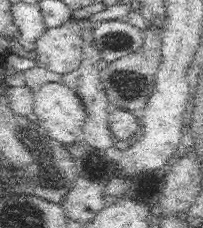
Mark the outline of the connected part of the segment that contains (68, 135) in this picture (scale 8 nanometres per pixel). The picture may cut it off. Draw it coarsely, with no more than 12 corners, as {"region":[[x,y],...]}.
{"region":[[44,82],[33,112],[49,136],[72,144],[87,112],[75,89]]}

